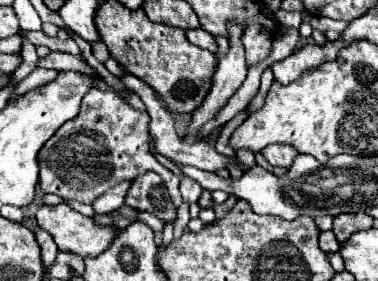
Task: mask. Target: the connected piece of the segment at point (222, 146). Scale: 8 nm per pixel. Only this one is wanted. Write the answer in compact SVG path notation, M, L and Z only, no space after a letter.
M248 105L246 106L245 109L243 109L241 112L239 112L234 118L232 118L229 122L227 122L225 124L225 126L222 129L222 132L220 134L220 137L217 140L217 143L215 145L215 149L218 153L222 154L222 155L226 155L226 157L230 157L230 159L234 159L235 157L235 150L229 145L229 139L232 135L232 133L235 131L235 129L240 126L244 120L247 117L246 114L246 109L247 109Z

